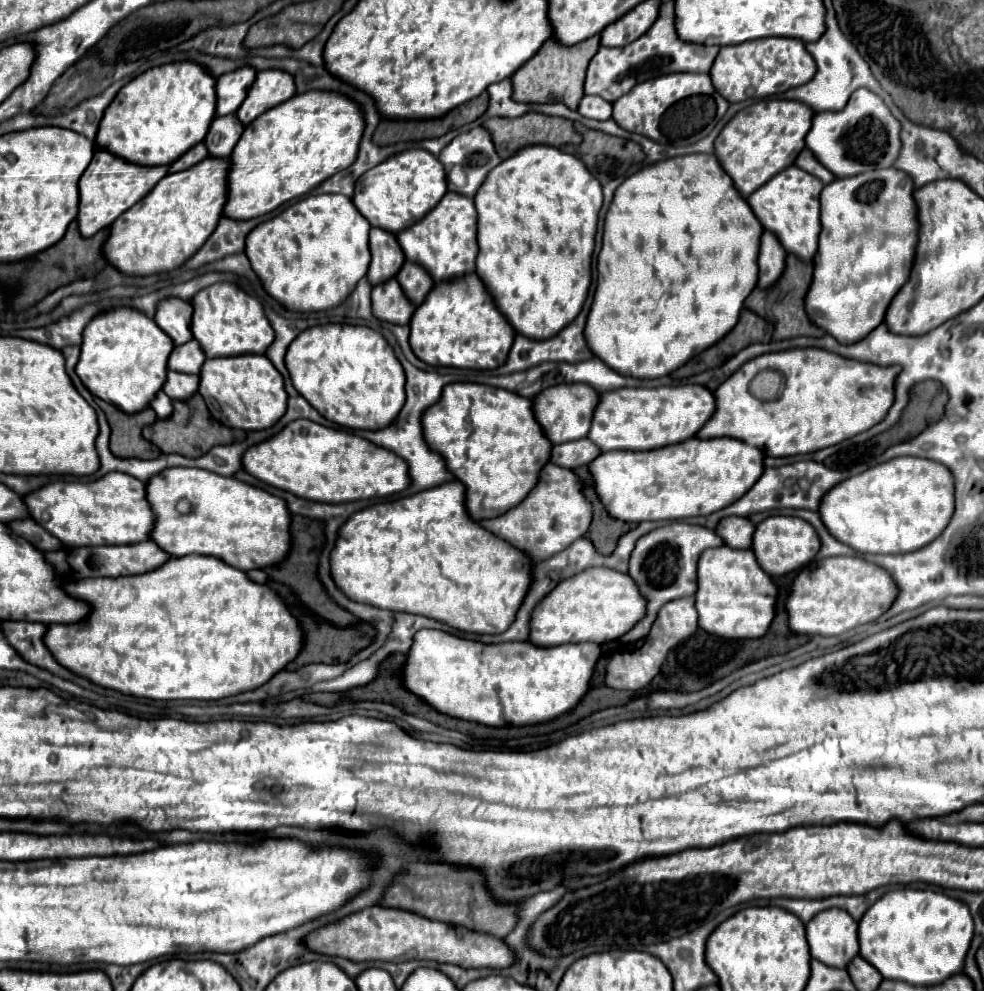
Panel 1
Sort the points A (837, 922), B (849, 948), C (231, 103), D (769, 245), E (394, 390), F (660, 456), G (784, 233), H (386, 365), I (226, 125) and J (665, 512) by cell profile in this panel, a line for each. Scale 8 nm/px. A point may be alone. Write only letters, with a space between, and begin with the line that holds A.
A B
C
D
E H
F J
G
I

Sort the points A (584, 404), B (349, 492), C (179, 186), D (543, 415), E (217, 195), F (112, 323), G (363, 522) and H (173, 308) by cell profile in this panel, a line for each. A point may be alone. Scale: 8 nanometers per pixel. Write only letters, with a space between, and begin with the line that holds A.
A D
B
C E
F
G
H

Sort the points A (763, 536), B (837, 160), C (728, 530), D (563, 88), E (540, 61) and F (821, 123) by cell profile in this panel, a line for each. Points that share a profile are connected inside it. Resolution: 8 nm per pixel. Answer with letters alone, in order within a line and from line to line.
A
B F
C
D E

